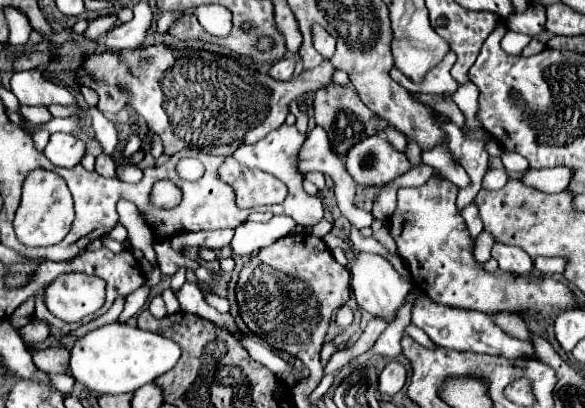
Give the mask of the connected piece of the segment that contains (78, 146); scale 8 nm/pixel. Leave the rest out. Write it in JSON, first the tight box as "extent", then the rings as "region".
{"extent":[43,133,85,167],"region":[[[53,133],[43,155],[57,167],[75,167],[85,155],[85,143],[67,133]]]}

